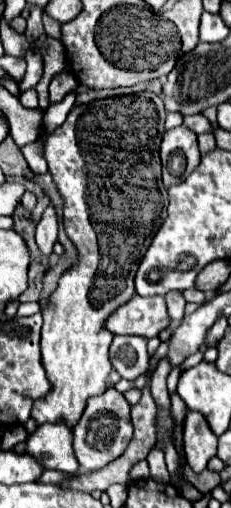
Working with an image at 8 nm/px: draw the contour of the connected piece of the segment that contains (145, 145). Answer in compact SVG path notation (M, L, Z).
M153 92L97 100L93 104L73 108L63 126L59 126L45 140L45 160L49 164L49 172L65 198L65 232L79 250L79 262L61 276L49 306L41 310L45 320L41 328L41 356L51 390L33 404L31 418L37 426L45 422L63 422L67 428L73 428L79 422L87 400L107 390L107 376L113 370L109 362L109 344L113 334L103 328L105 320L115 308L125 304L135 294L133 280L139 260L147 252L151 238L167 216L167 190L161 182L161 160L157 152L165 132L165 116L167 112L163 102Z

